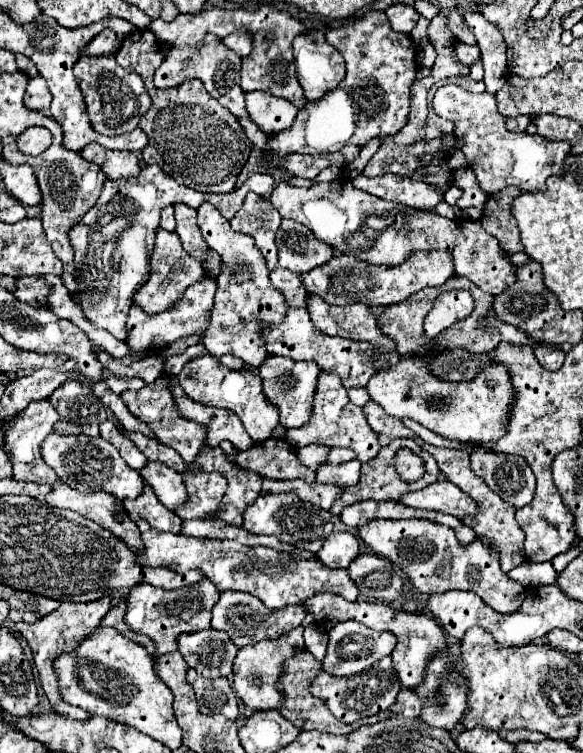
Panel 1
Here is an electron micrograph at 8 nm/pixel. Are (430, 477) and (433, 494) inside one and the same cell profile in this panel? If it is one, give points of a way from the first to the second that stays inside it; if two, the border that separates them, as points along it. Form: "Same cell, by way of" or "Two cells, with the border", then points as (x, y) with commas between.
Two cells, with the border (406, 495), (414, 491), (421, 491), (424, 487), (428, 487), (428, 485), (432, 485), (432, 483), (436, 483), (436, 481), (442, 478)

